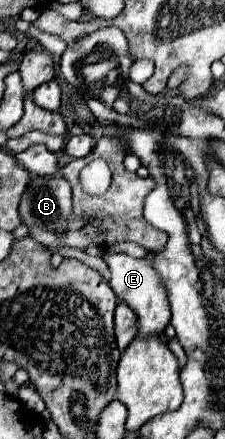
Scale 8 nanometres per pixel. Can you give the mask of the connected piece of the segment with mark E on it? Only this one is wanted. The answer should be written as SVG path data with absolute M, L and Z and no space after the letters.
M125 254L106 256L105 261L111 270L111 288L119 300L125 300L139 318L139 336L147 334L161 334L165 326L171 320L169 312L169 300L167 300L167 290L163 286L161 276L153 268L153 254L147 254L145 258L131 258Z

